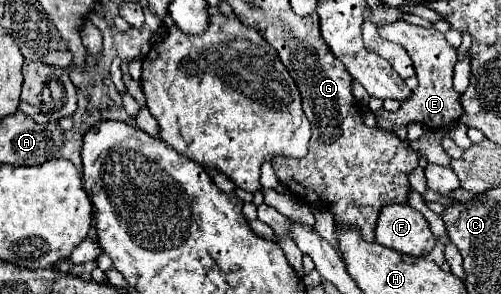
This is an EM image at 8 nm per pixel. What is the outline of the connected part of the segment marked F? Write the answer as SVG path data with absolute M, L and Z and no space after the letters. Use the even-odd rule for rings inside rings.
M390 204L382 208L376 222L376 242L402 254L426 256L434 248L436 238L422 212L408 204Z

